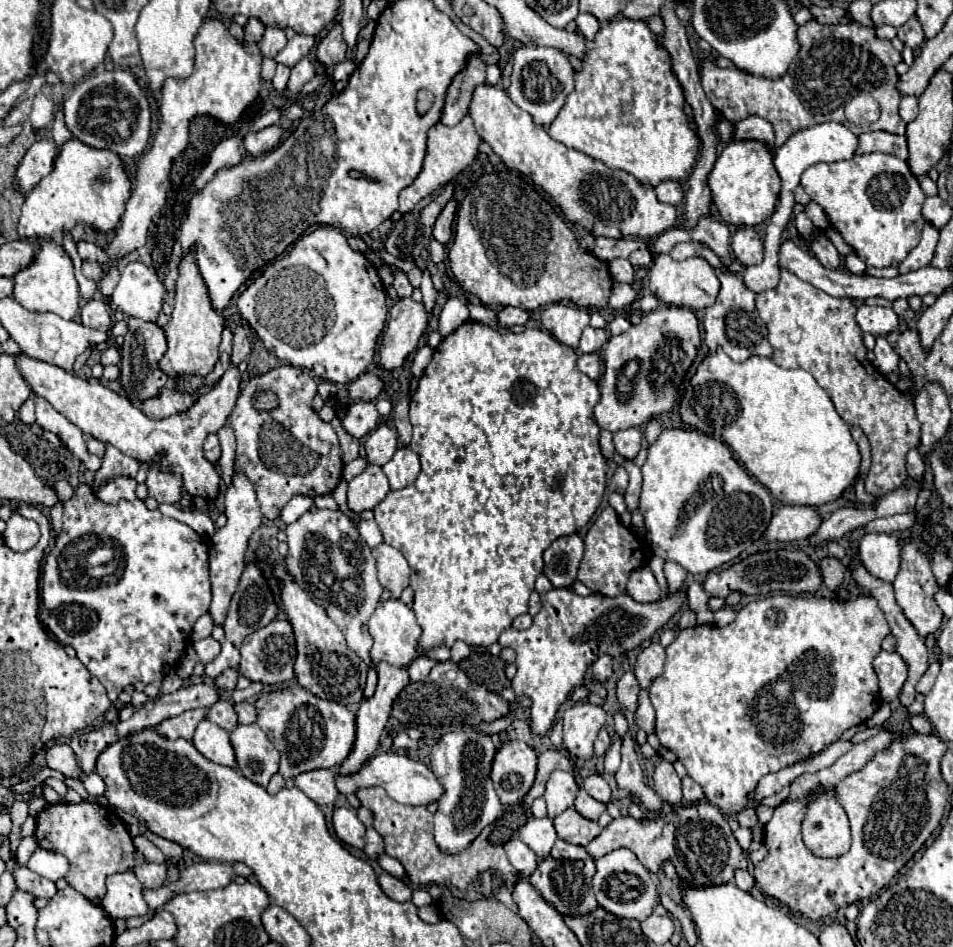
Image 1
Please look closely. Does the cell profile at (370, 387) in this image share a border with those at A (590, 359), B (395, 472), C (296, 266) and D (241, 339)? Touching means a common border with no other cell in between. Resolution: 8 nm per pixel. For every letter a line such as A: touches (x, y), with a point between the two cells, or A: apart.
A: apart
B: apart
C: touches (357, 377)
D: apart

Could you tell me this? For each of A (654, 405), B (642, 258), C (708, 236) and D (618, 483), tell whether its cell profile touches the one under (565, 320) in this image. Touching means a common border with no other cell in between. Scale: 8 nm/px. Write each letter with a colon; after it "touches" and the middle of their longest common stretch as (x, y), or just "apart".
A: apart
B: apart
C: apart
D: apart

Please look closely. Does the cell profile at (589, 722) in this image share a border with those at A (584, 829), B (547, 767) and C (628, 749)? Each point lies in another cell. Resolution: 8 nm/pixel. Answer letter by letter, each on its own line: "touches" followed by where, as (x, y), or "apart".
A: apart
B: touches (569, 754)
C: apart

